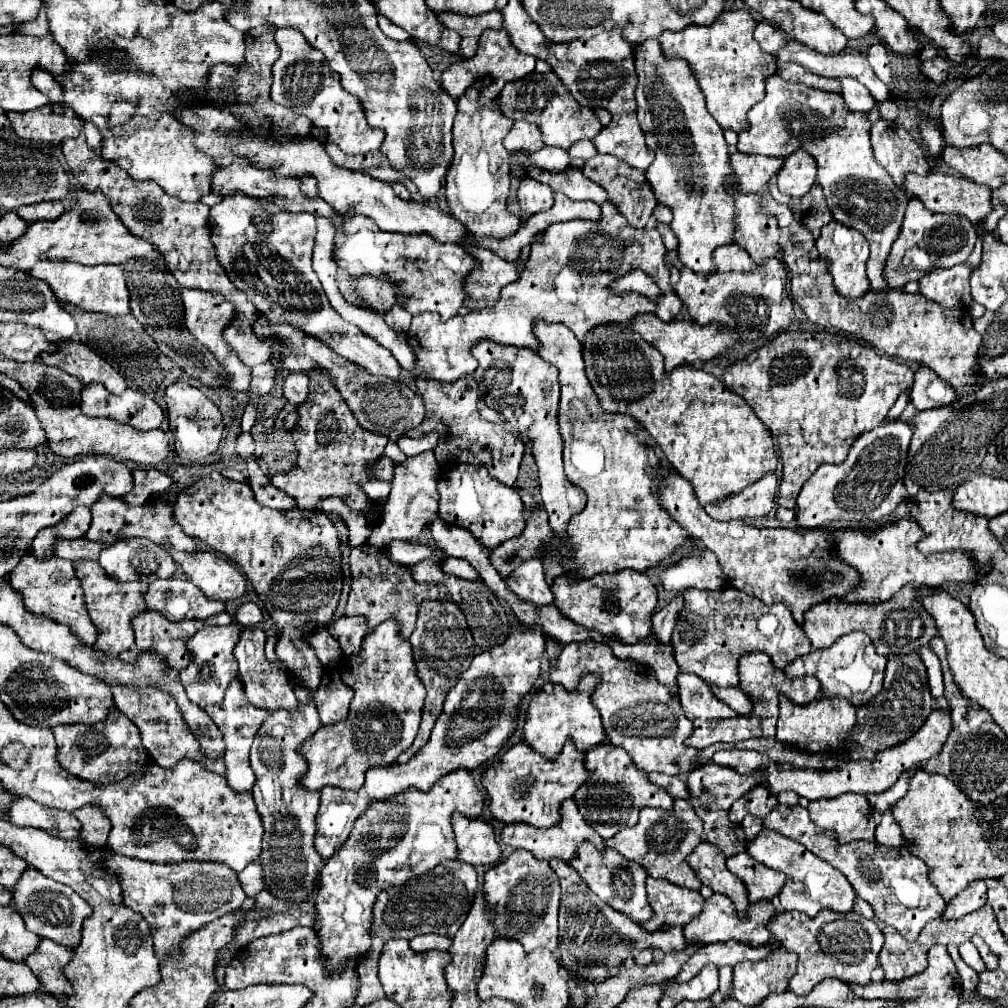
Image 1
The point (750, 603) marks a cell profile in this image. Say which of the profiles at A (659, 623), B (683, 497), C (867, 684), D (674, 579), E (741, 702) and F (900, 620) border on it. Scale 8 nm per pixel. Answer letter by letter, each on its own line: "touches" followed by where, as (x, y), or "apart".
A: touches (676, 618)
B: touches (768, 604)
C: touches (796, 658)
D: touches (705, 589)
E: touches (724, 687)
F: touches (807, 637)

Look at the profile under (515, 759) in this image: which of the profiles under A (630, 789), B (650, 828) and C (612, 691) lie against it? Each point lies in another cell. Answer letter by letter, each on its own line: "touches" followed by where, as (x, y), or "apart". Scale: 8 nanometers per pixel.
A: touches (588, 775)
B: apart
C: apart

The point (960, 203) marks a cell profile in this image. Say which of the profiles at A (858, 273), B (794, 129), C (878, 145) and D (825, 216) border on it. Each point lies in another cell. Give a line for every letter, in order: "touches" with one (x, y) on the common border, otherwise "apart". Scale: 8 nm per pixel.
A: apart
B: touches (906, 192)
C: touches (916, 173)
D: apart

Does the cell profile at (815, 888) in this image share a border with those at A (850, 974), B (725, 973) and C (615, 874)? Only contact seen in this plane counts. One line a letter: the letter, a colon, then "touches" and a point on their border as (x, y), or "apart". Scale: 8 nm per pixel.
A: touches (795, 911)
B: apart
C: apart

